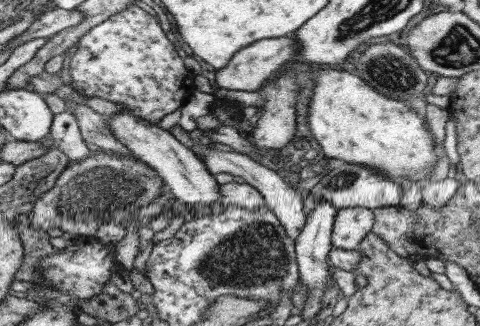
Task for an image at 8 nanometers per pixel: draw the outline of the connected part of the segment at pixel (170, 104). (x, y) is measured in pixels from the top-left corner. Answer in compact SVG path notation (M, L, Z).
M134 4L95 24L79 36L75 46L77 49L69 61L70 86L83 97L100 98L123 106L123 110L119 110L123 114L131 114L155 125L162 116L175 112L194 94L194 74L183 65L184 56L166 38L158 19Z

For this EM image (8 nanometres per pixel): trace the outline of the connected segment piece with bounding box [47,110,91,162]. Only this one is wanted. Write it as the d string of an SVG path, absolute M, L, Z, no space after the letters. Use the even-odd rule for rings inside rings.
M66 110L52 115L47 139L63 151L70 162L83 160L91 151L91 147L80 137L76 118Z

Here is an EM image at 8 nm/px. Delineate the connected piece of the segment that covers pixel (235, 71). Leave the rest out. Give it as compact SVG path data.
M291 35L281 36L279 38L265 38L252 42L237 51L232 57L228 59L228 63L215 69L214 81L218 88L228 91L243 91L249 92L255 90L265 78L271 76L271 72L275 72L281 68L283 64L293 59L295 51L297 51L298 43Z

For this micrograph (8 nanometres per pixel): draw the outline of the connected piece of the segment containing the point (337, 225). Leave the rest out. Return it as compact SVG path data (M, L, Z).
M357 206L336 210L332 224L330 244L341 250L356 250L373 224L372 209Z

